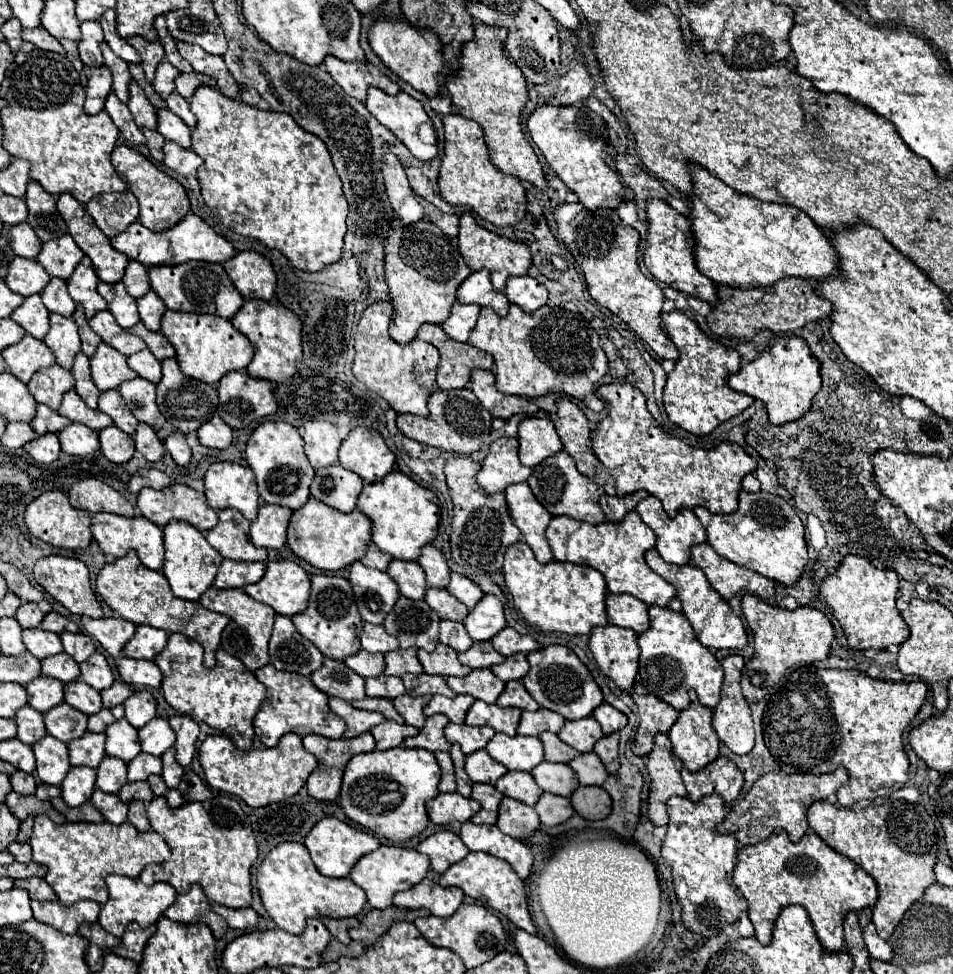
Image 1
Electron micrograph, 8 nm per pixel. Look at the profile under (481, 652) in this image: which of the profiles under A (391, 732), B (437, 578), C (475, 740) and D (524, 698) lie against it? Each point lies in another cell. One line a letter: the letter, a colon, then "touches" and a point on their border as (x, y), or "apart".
A: apart
B: apart
C: apart
D: apart

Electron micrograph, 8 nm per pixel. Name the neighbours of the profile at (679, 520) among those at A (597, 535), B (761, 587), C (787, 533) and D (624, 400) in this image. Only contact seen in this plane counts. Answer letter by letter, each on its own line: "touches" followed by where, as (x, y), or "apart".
A: touches (647, 525)
B: touches (691, 548)
C: touches (700, 524)
D: touches (665, 510)

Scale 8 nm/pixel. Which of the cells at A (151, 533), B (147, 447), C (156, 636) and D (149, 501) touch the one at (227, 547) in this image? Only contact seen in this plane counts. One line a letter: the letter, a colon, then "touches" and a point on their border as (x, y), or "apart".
A: apart
B: apart
C: apart
D: touches (216, 523)

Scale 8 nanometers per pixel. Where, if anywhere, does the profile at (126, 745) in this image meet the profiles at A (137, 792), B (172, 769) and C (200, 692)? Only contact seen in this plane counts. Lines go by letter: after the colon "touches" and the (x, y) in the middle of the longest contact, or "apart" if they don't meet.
A: apart
B: apart
C: apart

